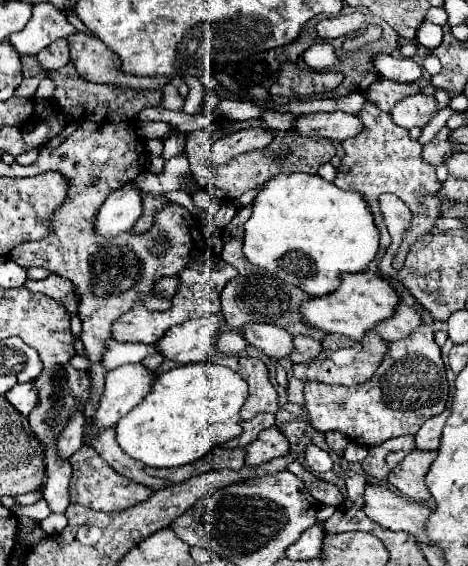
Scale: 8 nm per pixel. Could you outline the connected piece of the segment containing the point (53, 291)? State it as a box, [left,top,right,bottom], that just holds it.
[26,276,76,314]

